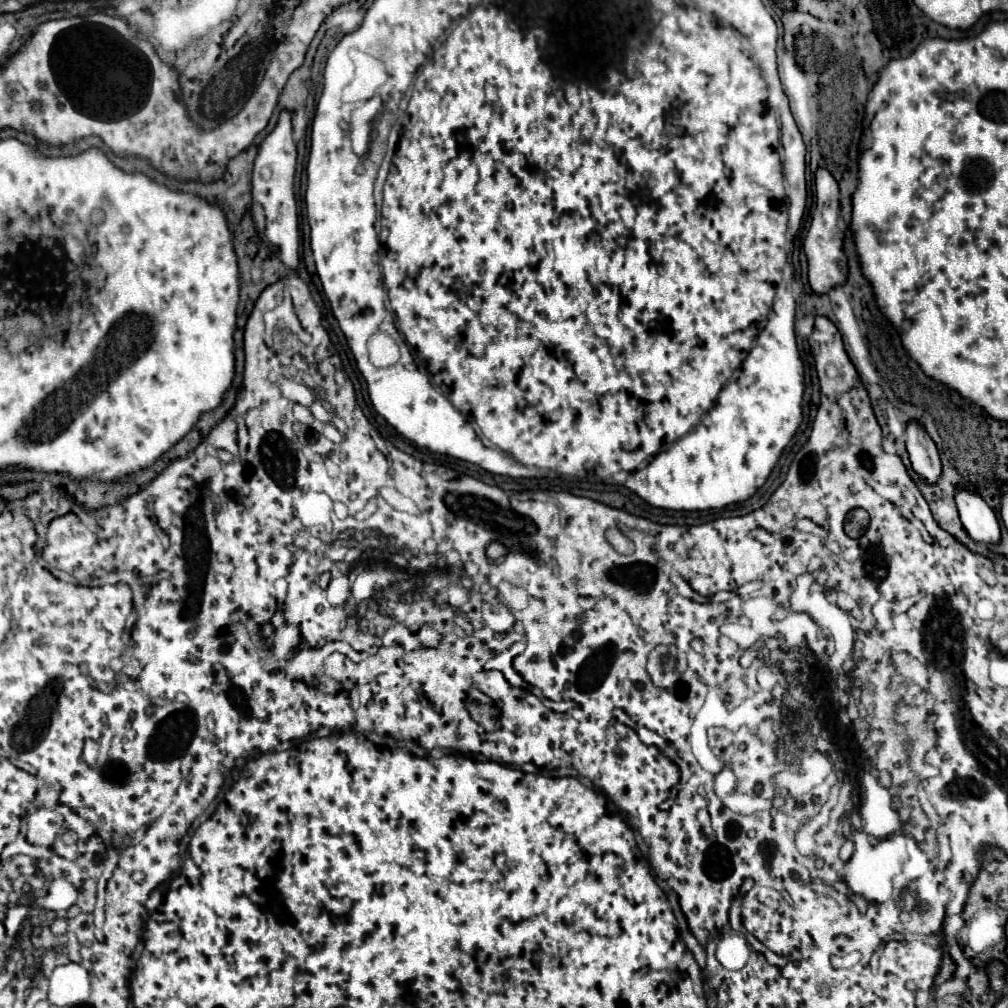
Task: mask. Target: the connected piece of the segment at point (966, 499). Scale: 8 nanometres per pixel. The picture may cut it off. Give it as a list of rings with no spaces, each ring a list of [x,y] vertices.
[[[957,488],[955,500],[957,500],[961,522],[967,530],[967,534],[971,536],[971,540],[985,544],[985,546],[997,544],[1001,540],[999,522],[997,522],[993,510],[983,502],[983,498],[979,494]]]

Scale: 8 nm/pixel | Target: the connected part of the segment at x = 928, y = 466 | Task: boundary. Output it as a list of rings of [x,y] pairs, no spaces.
[[[915,422],[907,426],[907,452],[913,470],[927,484],[937,484],[941,478],[941,460],[937,446],[929,438],[929,434]]]

